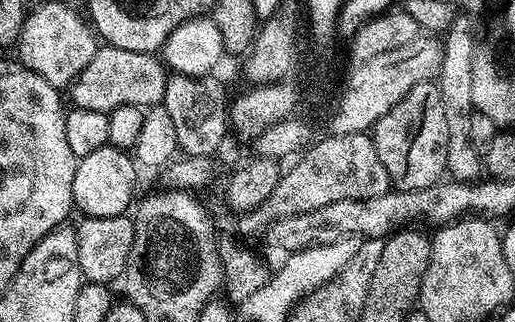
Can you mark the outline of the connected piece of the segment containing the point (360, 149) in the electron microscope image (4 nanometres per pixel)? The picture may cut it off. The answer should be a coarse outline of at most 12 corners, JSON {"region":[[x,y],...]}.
{"region":[[334,132],[278,183],[290,212],[390,193],[369,133]]}

